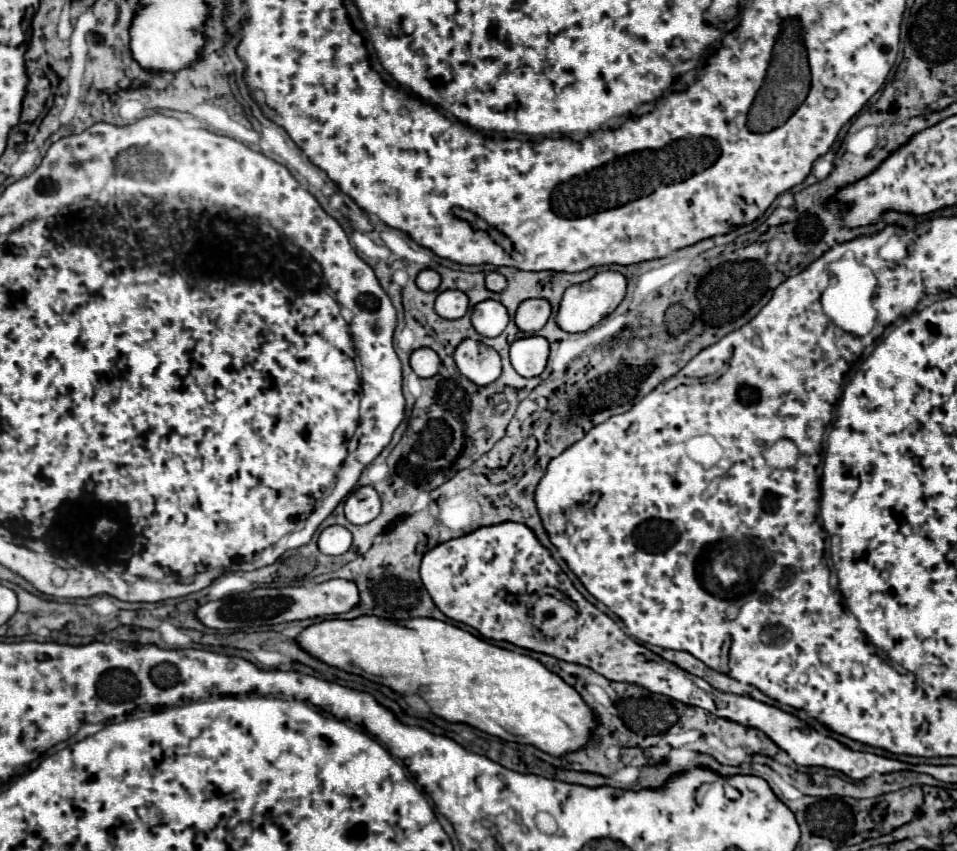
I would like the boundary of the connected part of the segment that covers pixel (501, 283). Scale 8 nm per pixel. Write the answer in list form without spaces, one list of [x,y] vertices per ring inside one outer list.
[[[490,272],[486,276],[486,288],[490,288],[492,292],[502,292],[506,288],[506,278],[500,272]]]

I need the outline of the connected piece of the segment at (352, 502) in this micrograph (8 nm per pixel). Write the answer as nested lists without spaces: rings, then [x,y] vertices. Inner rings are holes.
[[[372,486],[356,488],[344,502],[346,518],[352,524],[368,524],[380,514],[380,496]]]

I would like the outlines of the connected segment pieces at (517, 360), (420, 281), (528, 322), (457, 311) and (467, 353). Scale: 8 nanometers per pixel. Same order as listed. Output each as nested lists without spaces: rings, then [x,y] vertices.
[[[526,336],[510,346],[510,360],[520,376],[538,376],[546,368],[548,340],[542,336]]]
[[[426,268],[426,270],[422,270],[422,272],[418,274],[416,284],[418,284],[418,288],[422,288],[424,292],[432,292],[432,290],[436,290],[436,288],[440,286],[440,274],[438,274],[436,270]]]
[[[544,298],[524,300],[516,312],[516,324],[524,332],[538,332],[550,318],[552,306]]]
[[[446,290],[436,298],[436,312],[446,320],[462,318],[468,310],[468,296],[462,290]]]
[[[464,338],[454,350],[458,370],[478,386],[486,386],[500,376],[502,364],[494,348],[486,348],[472,338]]]

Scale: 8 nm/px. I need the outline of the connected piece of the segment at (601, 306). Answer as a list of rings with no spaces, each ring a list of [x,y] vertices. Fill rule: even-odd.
[[[614,270],[598,272],[594,278],[582,284],[574,284],[564,292],[564,298],[560,302],[558,310],[558,326],[566,332],[586,332],[592,326],[596,326],[604,316],[608,316],[626,296],[626,276]]]

